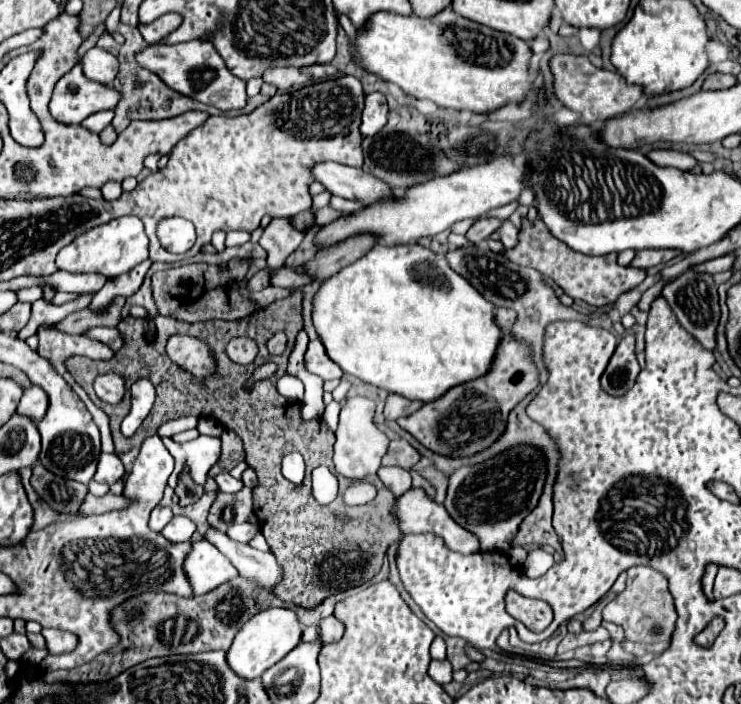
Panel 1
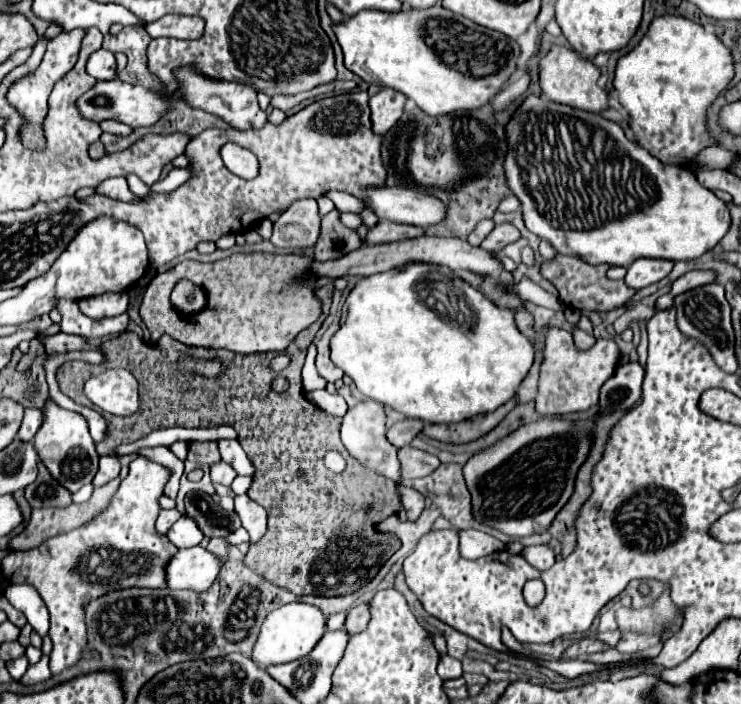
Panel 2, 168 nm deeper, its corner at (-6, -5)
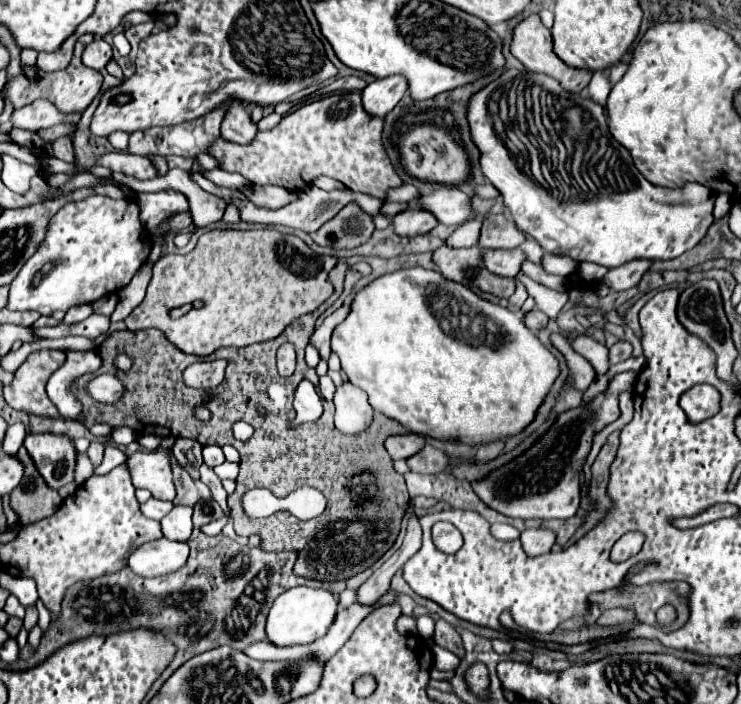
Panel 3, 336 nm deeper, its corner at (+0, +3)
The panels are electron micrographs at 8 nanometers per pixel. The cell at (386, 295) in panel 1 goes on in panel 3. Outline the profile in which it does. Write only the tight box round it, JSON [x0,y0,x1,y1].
[331,268,559,446]

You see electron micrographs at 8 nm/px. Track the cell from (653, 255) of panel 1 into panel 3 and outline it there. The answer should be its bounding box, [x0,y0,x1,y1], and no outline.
[603,260,649,292]

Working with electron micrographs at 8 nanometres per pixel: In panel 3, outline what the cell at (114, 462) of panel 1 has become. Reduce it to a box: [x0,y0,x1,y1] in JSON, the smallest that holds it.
[87,440,103,466]

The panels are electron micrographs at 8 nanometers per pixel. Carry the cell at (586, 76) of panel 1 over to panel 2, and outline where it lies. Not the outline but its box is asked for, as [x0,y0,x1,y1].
[539,46,609,114]

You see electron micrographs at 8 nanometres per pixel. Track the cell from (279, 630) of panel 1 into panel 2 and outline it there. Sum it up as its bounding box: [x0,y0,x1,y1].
[251,602,325,668]

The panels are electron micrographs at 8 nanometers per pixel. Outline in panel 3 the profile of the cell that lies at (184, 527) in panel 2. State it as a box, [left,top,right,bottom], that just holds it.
[163,506,193,542]

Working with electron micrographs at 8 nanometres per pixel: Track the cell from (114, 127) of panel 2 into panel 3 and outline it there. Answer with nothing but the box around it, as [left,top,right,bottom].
[109,132,129,152]

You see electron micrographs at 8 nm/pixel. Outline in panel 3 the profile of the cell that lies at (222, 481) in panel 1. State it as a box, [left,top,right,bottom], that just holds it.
[203,446,225,468]

